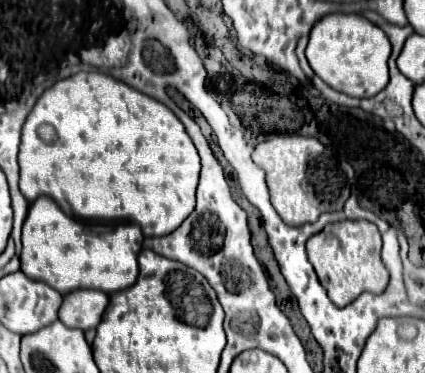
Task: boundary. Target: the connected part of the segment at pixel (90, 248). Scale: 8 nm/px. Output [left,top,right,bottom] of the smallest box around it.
[21,196,143,294]

